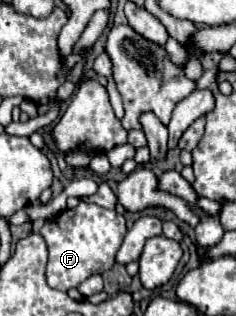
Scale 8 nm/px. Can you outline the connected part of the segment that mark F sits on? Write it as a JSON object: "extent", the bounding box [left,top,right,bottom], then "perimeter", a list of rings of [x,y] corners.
{"extent":[41,200,125,292],"perimeter":[[[83,200],[77,208],[63,210],[55,218],[47,220],[41,228],[41,236],[49,248],[49,262],[45,270],[47,284],[67,292],[69,288],[77,288],[91,274],[103,274],[115,264],[115,256],[125,232],[125,218],[121,214],[97,204],[87,204]]]}

